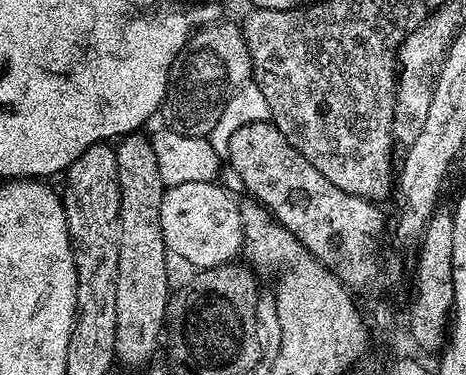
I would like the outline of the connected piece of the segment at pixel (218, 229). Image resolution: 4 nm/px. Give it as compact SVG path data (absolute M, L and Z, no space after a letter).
M189 182L169 187L162 195L162 235L167 251L198 270L233 263L243 253L242 206L225 185Z

